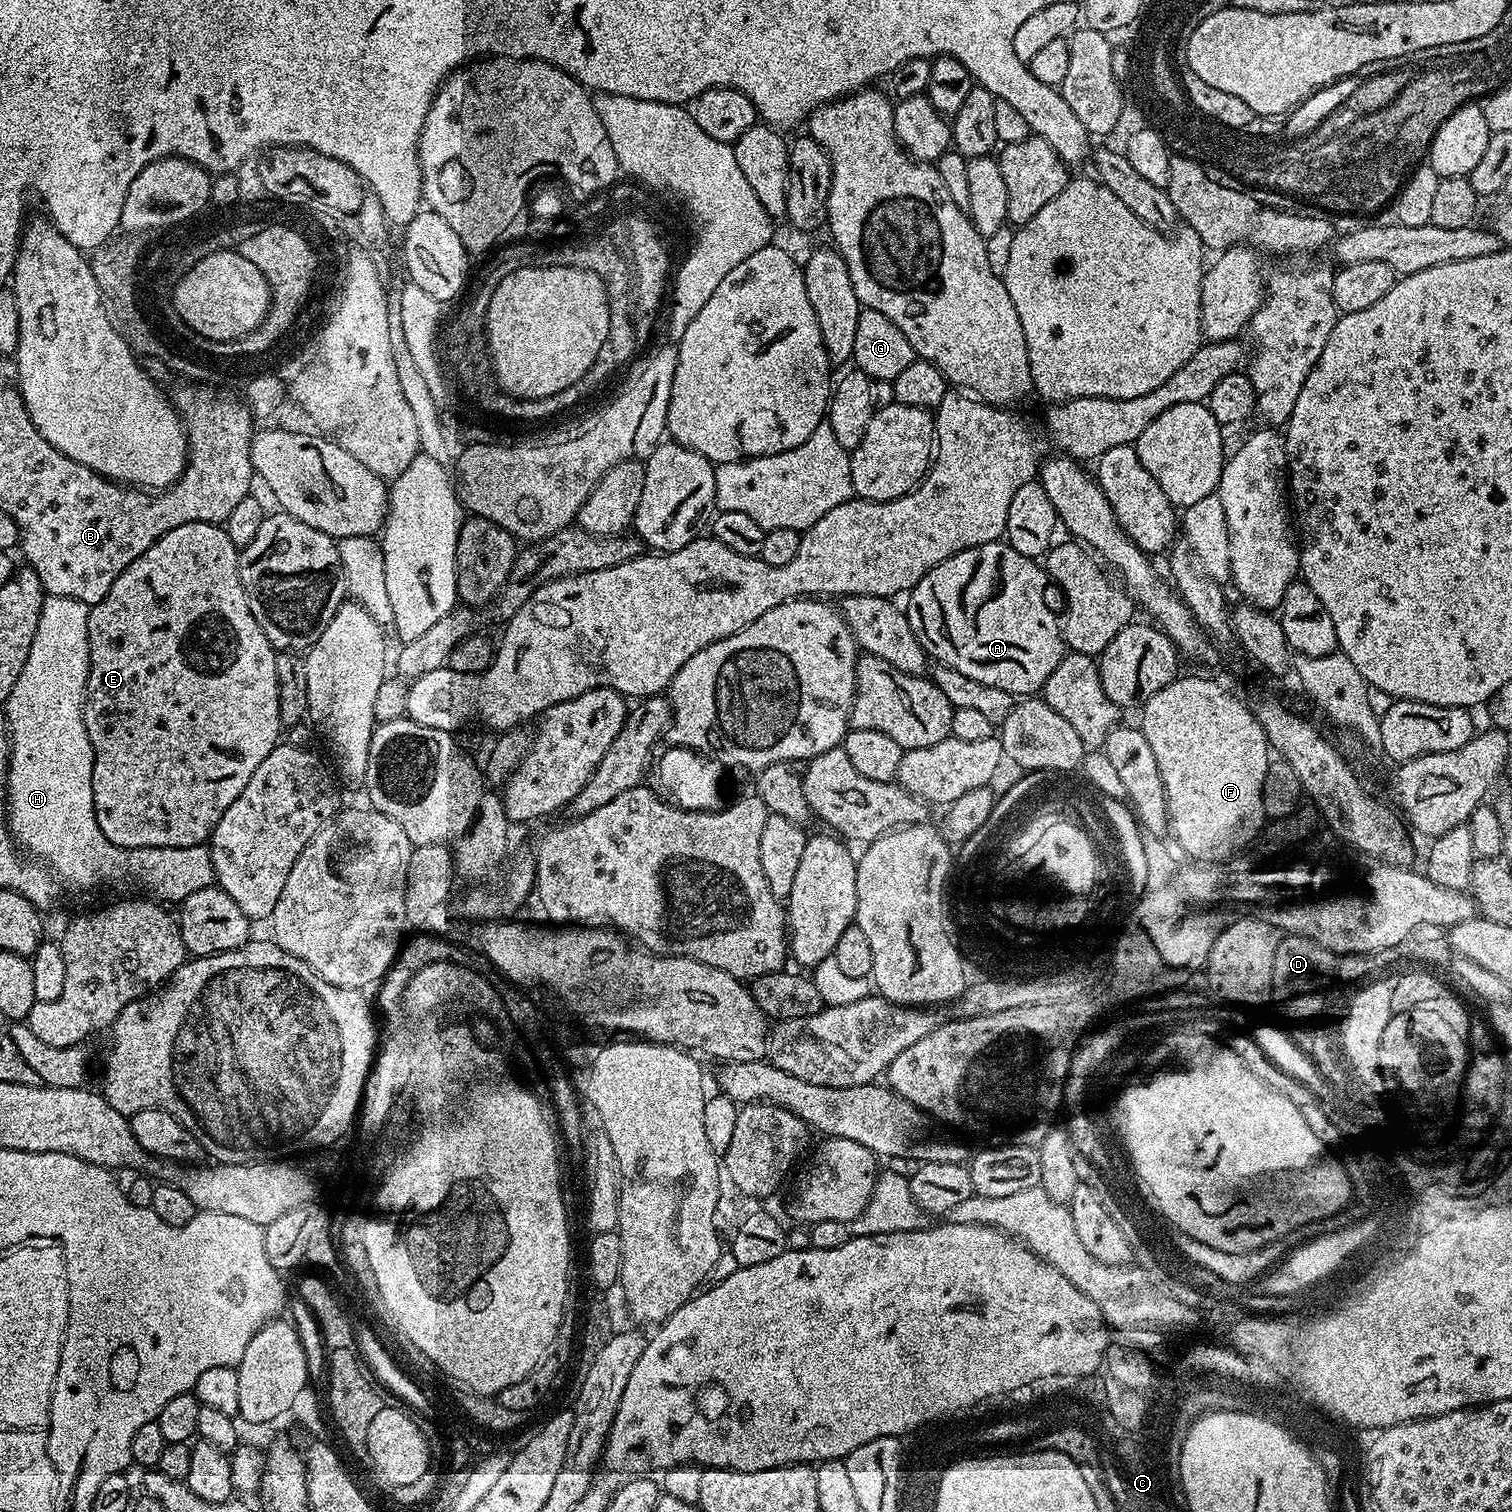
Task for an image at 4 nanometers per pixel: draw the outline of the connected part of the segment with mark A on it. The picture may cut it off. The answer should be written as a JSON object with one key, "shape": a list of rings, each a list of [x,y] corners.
{"shape":[[[995,540],[989,544],[962,550],[958,554],[946,558],[946,562],[931,568],[906,596],[906,600],[908,600],[906,613],[909,618],[910,628],[928,656],[933,661],[947,664],[949,668],[958,670],[958,674],[962,674],[966,678],[974,678],[974,682],[982,682],[986,686],[998,686],[998,690],[1006,690],[1014,698],[1035,697],[1043,689],[1045,682],[1050,678],[1050,674],[1054,674],[1054,670],[1058,670],[1058,666],[1063,662],[1066,655],[1061,621],[1058,616],[1052,613],[1052,608],[1048,605],[1047,598],[1044,597],[1044,591],[1047,590],[1048,584],[1050,588],[1050,577],[1041,565],[1039,568],[1036,564],[1039,563],[1033,557],[1018,554],[1018,550],[1014,550],[1006,542]]]}

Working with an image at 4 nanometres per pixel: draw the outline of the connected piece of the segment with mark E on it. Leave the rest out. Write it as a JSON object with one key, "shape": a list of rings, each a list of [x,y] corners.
{"shape":[[[190,522],[186,526],[178,526],[178,530],[170,530],[170,534],[158,538],[158,542],[154,542],[154,546],[150,546],[150,550],[146,550],[146,554],[142,554],[134,562],[130,562],[130,566],[126,566],[126,570],[122,570],[122,574],[118,574],[114,586],[110,586],[110,594],[106,594],[106,598],[102,598],[102,602],[91,605],[88,614],[88,645],[90,646],[90,658],[88,659],[88,685],[84,691],[84,725],[94,754],[94,770],[92,771],[94,814],[98,818],[98,826],[102,830],[102,834],[106,834],[106,838],[110,838],[110,842],[114,846],[122,846],[123,848],[161,848],[162,846],[181,848],[182,846],[204,844],[211,837],[218,818],[222,818],[222,814],[226,814],[230,802],[234,802],[234,798],[238,798],[238,794],[242,794],[242,790],[246,790],[246,782],[250,782],[250,774],[254,774],[254,770],[258,770],[258,766],[262,766],[262,758],[266,758],[266,754],[270,754],[270,750],[274,750],[282,740],[282,736],[280,736],[282,725],[278,714],[277,649],[273,648],[272,643],[266,638],[266,634],[262,634],[262,626],[258,626],[254,614],[250,614],[250,602],[246,598],[246,590],[242,586],[242,578],[240,577],[240,554],[236,544],[230,542],[230,538],[224,533],[223,527],[219,524],[207,524],[206,522]]]}

